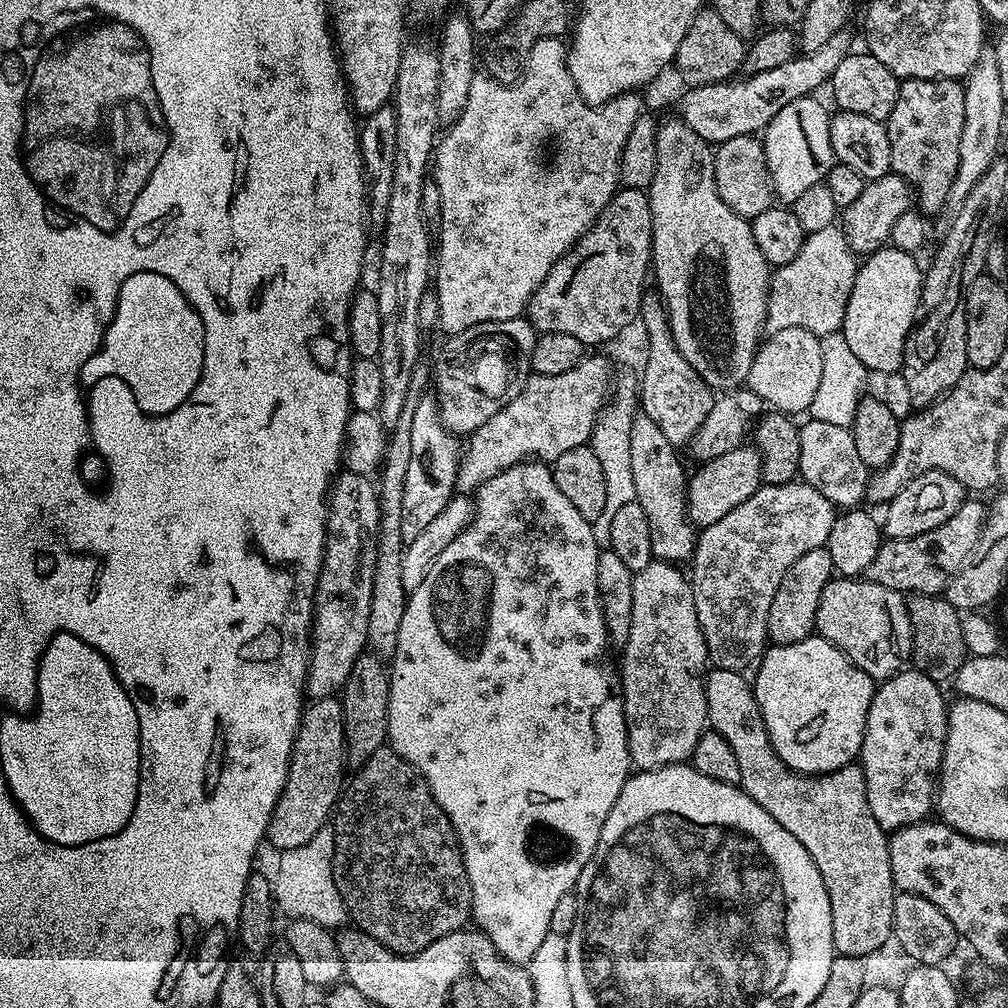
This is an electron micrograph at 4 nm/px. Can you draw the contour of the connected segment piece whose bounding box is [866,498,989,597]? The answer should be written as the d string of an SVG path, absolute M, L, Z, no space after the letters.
M965 499L954 518L934 530L926 530L926 534L918 534L918 538L885 539L878 554L874 554L870 561L866 579L901 594L920 593L939 597L947 588L949 580L971 561L976 551L978 538L989 513L986 504L980 500L983 499Z

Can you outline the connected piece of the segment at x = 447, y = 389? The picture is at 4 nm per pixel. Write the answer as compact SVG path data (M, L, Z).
M527 318L506 322L482 322L455 333L436 360L436 392L442 422L453 434L471 434L482 422L490 422L524 388L532 372L532 351L538 333Z

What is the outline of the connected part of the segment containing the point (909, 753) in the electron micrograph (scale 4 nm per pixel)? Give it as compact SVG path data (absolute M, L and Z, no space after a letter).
M905 670L895 672L889 680L883 681L872 695L870 710L866 714L866 730L862 738L858 763L866 778L866 802L870 802L870 814L874 814L874 822L878 822L878 826L882 826L885 833L891 834L911 824L919 824L927 821L929 819L928 811L930 813L933 811L940 774L940 763L944 757L944 743L946 742L946 734L948 733L948 709L950 707L949 701L947 699L944 701L944 692L942 689L944 688L939 683L928 678L926 674L917 670Z

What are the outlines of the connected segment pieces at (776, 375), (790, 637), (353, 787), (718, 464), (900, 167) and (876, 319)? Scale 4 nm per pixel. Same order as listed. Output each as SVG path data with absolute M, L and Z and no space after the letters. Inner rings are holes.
M778 330L771 333L756 350L754 366L750 366L747 387L760 398L769 409L789 414L807 413L810 402L822 379L822 346L820 337L810 330Z
M827 547L802 554L802 558L798 558L798 562L794 562L790 570L786 570L786 578L782 578L782 586L778 586L774 602L770 602L768 639L772 644L802 642L807 636L813 635L818 614L818 598L822 598L822 590L826 590L833 576L834 569Z
M391 746L374 750L374 754L370 754L368 761L359 765L355 772L356 777L353 780L351 777L347 781L330 820L330 827L334 834L331 883L334 885L335 895L337 897L340 895L345 910L352 915L351 923L355 927L370 934L370 938L382 942L382 946L386 946L391 952L402 956L412 956L415 952L426 950L426 946L430 946L430 942L438 942L438 938L442 938L446 934L459 932L467 925L464 923L469 923L472 914L472 887L470 886L470 878L466 874L464 859L460 853L460 844L456 841L456 831L448 815L441 812L440 807L434 802L434 798L430 794L430 786L426 786L419 770L413 764L407 764Z
M755 446L738 447L721 457L705 459L700 465L702 466L696 473L688 476L688 519L700 530L709 528L714 522L718 522L718 518L726 518L726 514L730 514L734 506L742 506L742 502L746 502L746 498L750 498L750 494L754 494L764 484L762 458Z
M900 80L894 110L886 127L890 138L892 172L912 187L914 204L929 218L935 218L950 204L950 186L958 174L958 149L964 125L964 84L959 80Z
M891 246L879 248L877 252L865 255L856 271L854 286L850 292L850 302L846 302L846 318L843 334L850 351L862 362L869 373L901 371L904 362L904 347L908 336L921 311L920 293L924 290L924 272L917 257L911 252L903 252Z

